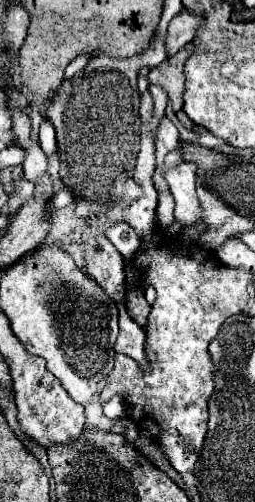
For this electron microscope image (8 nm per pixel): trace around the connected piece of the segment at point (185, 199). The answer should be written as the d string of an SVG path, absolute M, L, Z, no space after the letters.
M180 161L178 165L172 165L164 171L164 179L176 201L176 209L174 209L176 221L182 223L184 227L190 227L202 221L204 215L202 215L202 207L198 203L196 185L194 185L196 165L188 161Z

